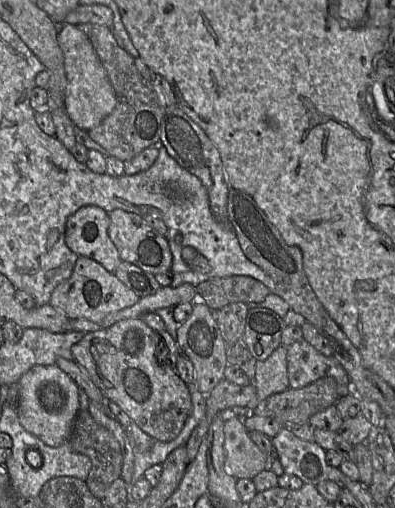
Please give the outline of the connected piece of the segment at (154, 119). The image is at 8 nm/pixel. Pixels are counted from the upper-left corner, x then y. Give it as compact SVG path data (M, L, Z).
M92 23L76 26L90 39L114 88L117 100L113 111L98 126L88 130L88 135L110 156L123 162L128 161L144 149L161 143L161 123L167 106L160 92L141 75L135 65L135 59L118 45L110 28Z

